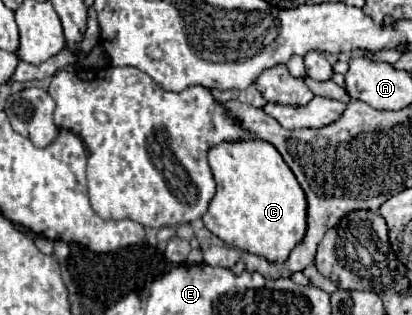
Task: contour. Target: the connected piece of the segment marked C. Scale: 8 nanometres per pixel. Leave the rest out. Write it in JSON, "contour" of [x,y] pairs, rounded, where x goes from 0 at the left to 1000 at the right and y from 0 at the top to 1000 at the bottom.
{"contour":[[[607,435],[592,448],[544,448],[505,479],[505,517],[524,575],[524,613],[490,689],[500,727],[558,784],[646,816],[655,829],[694,829],[699,803],[733,765],[743,740],[743,619],[670,467],[650,448]]]}

